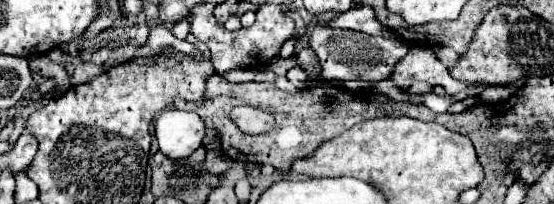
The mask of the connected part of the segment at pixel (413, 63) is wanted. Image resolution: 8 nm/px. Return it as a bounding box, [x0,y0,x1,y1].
[392,46,468,96]

